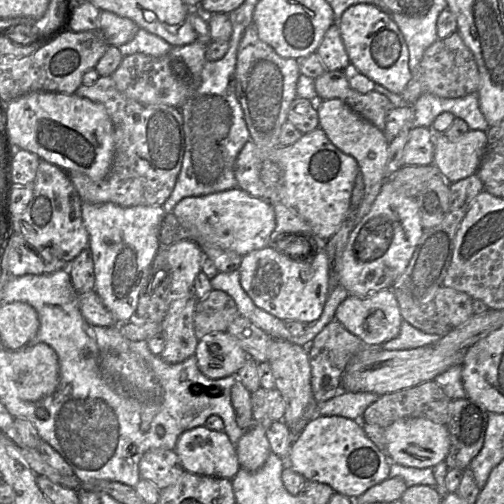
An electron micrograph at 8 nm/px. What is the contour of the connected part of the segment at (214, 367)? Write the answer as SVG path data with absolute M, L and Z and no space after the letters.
M216 332L198 341L195 357L199 370L210 379L237 374L249 355L228 332Z

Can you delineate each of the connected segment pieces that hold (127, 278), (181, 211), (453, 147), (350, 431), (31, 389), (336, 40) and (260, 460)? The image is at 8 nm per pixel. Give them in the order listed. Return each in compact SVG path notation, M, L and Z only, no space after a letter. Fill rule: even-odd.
M114 203L81 204L82 220L89 235L89 249L94 263L94 291L118 323L126 323L135 317L139 297L152 261L160 249L160 229L165 217L163 206L122 207Z
M238 187L205 196L185 197L175 205L172 212L192 235L203 237L240 256L269 246L276 225L272 205Z
M469 130L457 140L450 141L443 133L433 132L434 160L439 173L448 183L454 183L476 174L487 144L487 133Z
M319 415L311 419L293 442L287 465L291 466L306 480L328 484L335 492L350 498L358 497L369 488L389 478L391 465L388 456L368 438L363 430L363 423L365 423L363 417L352 420L343 416Z
M45 343L10 351L15 382L20 399L36 402L53 394L59 385L60 370L56 352Z
M334 23L326 31L316 50L326 71L343 71L350 60L341 39L338 23Z
M254 424L249 430L245 430L236 444L235 449L242 469L254 472L266 462L272 451L266 431L261 425Z

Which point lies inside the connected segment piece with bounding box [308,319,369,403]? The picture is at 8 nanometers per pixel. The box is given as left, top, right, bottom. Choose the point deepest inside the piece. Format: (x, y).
(330, 351)

